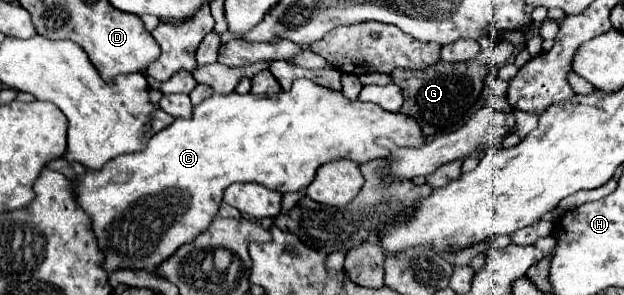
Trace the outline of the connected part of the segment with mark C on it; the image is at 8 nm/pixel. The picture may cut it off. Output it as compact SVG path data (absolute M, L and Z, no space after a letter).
M297 79L291 87L291 91L281 91L277 95L253 95L253 93L247 93L247 95L239 95L239 93L229 93L229 95L219 95L215 93L213 97L205 99L201 105L197 105L193 109L193 117L191 119L175 119L169 127L161 129L159 133L155 133L153 137L147 139L147 145L143 151L137 151L137 153L129 153L129 155L119 155L117 159L111 159L103 169L99 171L87 171L85 175L79 175L75 179L75 201L79 207L83 207L83 211L89 215L91 219L91 227L93 227L93 233L97 237L97 243L99 243L99 249L103 253L103 269L111 275L119 269L147 269L147 271L153 271L155 267L159 267L169 255L173 255L183 243L189 243L197 237L197 233L205 231L209 227L209 221L217 215L217 209L219 209L219 203L223 201L223 191L231 185L231 183L261 183L269 189L275 189L275 191L281 191L281 193L287 193L287 191L299 191L299 189L305 189L313 179L315 179L315 173L317 169L327 163L327 161L333 161L333 159L353 159L357 163L365 163L365 161L371 161L371 159L387 159L389 157L389 149L379 145L379 139L389 139L395 143L395 147L417 147L423 143L423 135L421 135L421 129L417 125L417 121L413 121L411 117L405 117L401 113L389 113L385 109L381 109L379 105L375 103L361 103L361 101L349 101L345 95L341 93L333 93L331 89L325 89L321 85L315 85L313 81L307 81L307 79Z

